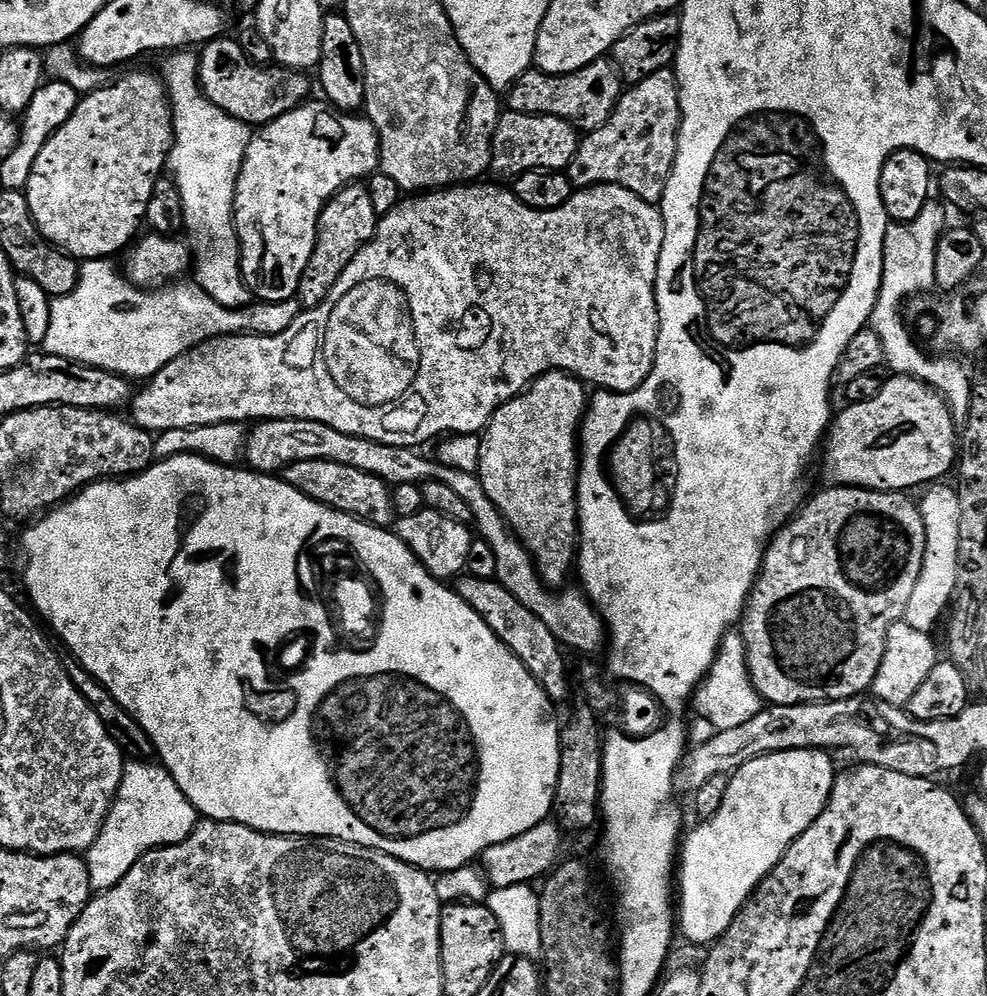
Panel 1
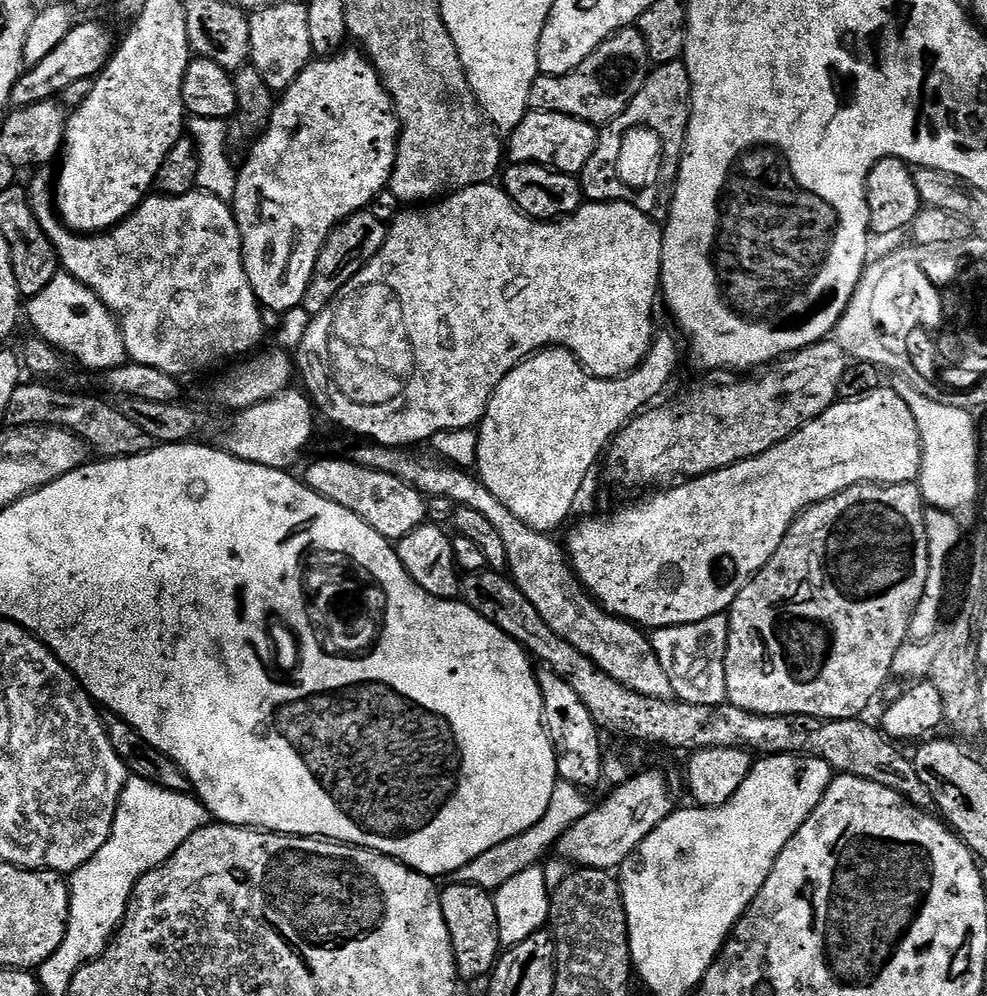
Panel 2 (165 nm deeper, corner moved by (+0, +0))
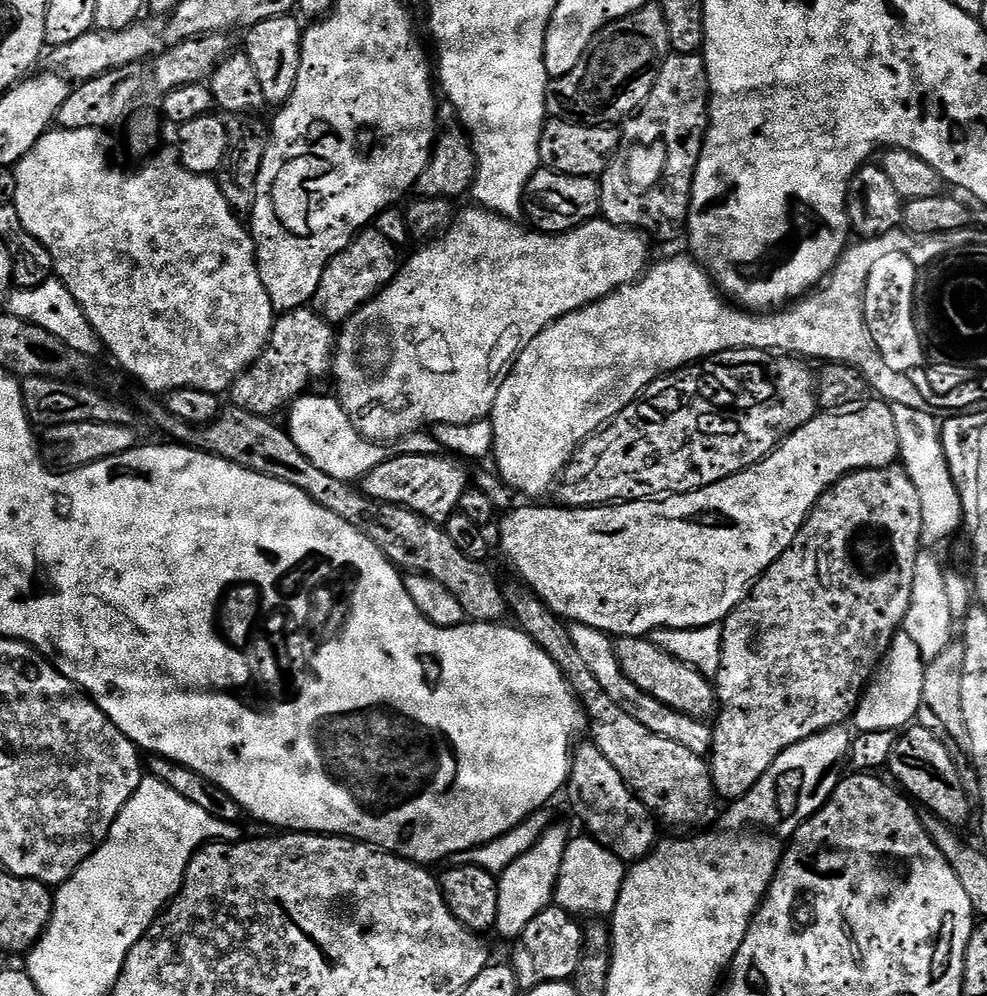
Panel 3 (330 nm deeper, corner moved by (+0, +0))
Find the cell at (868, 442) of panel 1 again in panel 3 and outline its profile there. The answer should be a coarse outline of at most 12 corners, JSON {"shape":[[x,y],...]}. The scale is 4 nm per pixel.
{"shape":[[893,405],[818,414],[693,492],[513,507],[500,548],[613,638],[720,624]]}

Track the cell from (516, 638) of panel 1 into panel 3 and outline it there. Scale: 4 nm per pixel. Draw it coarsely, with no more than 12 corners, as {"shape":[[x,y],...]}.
{"shape":[[591,742],[566,796],[591,839],[625,866],[658,843],[658,821]]}

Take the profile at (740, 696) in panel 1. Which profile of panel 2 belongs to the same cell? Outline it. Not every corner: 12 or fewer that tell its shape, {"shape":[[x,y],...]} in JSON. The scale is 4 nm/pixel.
{"shape":[[728,616],[658,628],[677,701],[722,704]]}

